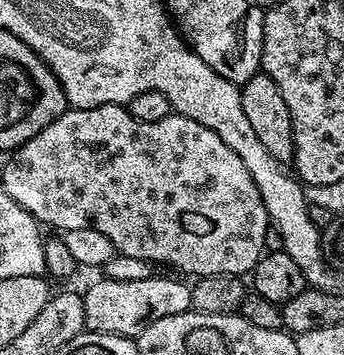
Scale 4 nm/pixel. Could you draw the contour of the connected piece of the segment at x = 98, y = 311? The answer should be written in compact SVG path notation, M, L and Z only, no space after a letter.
M151 273L144 281L112 281L98 277L87 291L81 292L86 330L136 337L144 329L148 329L148 325L164 317L176 317L180 313L191 310L191 284L181 278L178 279L169 279L168 276L158 273Z

